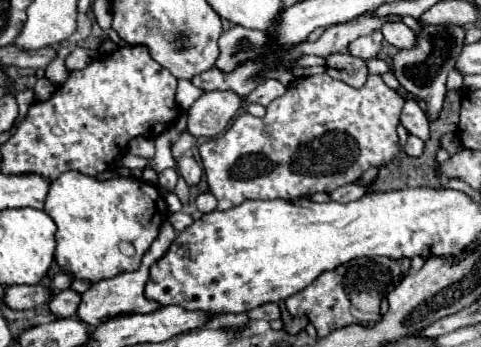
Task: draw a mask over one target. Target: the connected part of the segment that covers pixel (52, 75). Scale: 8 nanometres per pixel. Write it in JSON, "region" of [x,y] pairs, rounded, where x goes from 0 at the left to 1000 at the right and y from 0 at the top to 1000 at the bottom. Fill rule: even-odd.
{"region":[[[123,135],[119,164],[94,196],[94,222],[112,245],[131,245],[139,233],[139,222],[143,222],[143,205],[135,193],[135,170],[139,170],[146,150],[143,135]]]}

